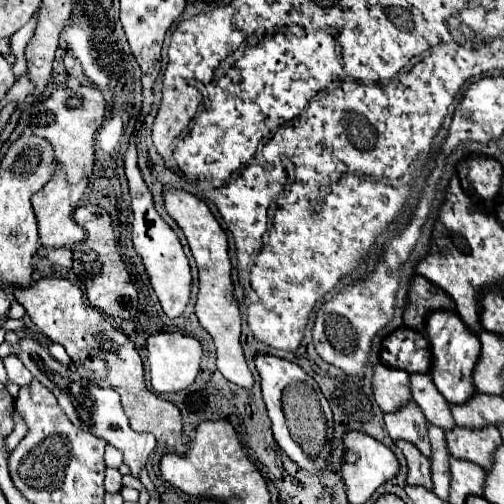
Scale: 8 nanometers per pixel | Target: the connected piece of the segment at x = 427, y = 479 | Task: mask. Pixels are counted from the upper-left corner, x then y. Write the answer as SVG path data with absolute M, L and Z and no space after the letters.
M397 441L397 447L403 451L407 465L409 465L409 475L407 475L407 483L409 485L421 485L425 489L431 491L431 463L427 457L423 457L419 453L419 449L407 441Z

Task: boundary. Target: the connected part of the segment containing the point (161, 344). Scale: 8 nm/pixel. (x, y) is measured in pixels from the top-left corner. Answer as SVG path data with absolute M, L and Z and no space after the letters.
M155 333L147 339L147 351L149 351L149 367L151 367L151 387L157 393L179 393L195 381L203 357L203 347L195 337L187 337L181 333Z

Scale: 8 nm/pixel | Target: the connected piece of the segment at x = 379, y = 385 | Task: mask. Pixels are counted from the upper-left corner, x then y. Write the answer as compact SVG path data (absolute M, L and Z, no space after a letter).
M375 365L373 391L375 391L375 401L383 409L383 413L399 411L403 409L403 405L413 401L409 375L405 371L389 369L385 365Z

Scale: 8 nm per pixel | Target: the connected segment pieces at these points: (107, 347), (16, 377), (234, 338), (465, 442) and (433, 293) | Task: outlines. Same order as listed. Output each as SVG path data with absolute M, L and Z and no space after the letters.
M43 277L29 287L11 287L11 293L25 307L37 329L47 335L49 341L65 347L83 379L99 387L111 387L121 395L121 405L133 431L153 433L157 441L163 441L177 453L185 453L185 445L181 443L179 409L159 395L149 393L143 381L143 363L137 349L125 333L117 331L105 321L99 309L85 303L83 291L77 285L61 277Z
M15 355L5 357L5 359L3 359L3 363L5 363L5 367L11 371L11 381L13 381L13 383L17 383L19 387L29 385L29 383L33 381L31 373L25 369L25 365L23 365Z
M167 189L163 197L165 197L165 209L183 229L187 243L191 247L191 253L199 267L199 293L197 293L195 315L199 323L203 325L203 329L215 341L217 369L227 381L243 389L251 389L253 375L247 367L243 347L241 347L241 313L239 313L239 303L237 303L233 281L231 281L231 257L229 257L227 235L217 223L217 219L213 217L213 213L209 211L209 207L195 195L181 191L181 189Z
M491 425L481 431L455 427L445 435L447 435L447 447L453 457L459 457L461 461L471 461L485 471L491 469L495 449L501 445L501 435L497 427Z
M415 275L409 289L409 305L403 315L405 325L415 331L423 331L427 317L435 311L455 311L455 303L443 289L439 289L425 277Z

